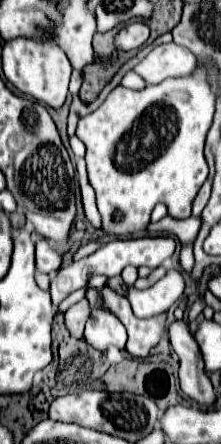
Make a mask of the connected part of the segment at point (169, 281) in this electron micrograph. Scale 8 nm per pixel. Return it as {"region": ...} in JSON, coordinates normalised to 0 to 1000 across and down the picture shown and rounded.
{"region":[[[756,610],[756,619],[665,651],[665,664],[584,664],[584,682],[620,714],[683,714],[719,705],[756,705],[774,687],[792,687],[837,655],[837,628],[810,610]]]}

